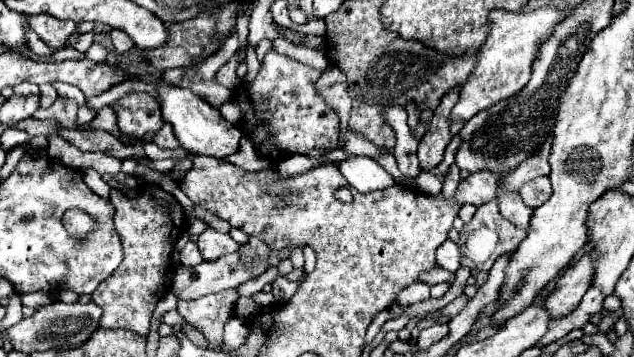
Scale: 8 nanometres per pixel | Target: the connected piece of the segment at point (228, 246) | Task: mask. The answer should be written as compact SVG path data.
M206 227L198 235L196 245L204 259L218 259L222 253L234 253L238 249L238 243L234 243L228 233L218 233L212 227Z

